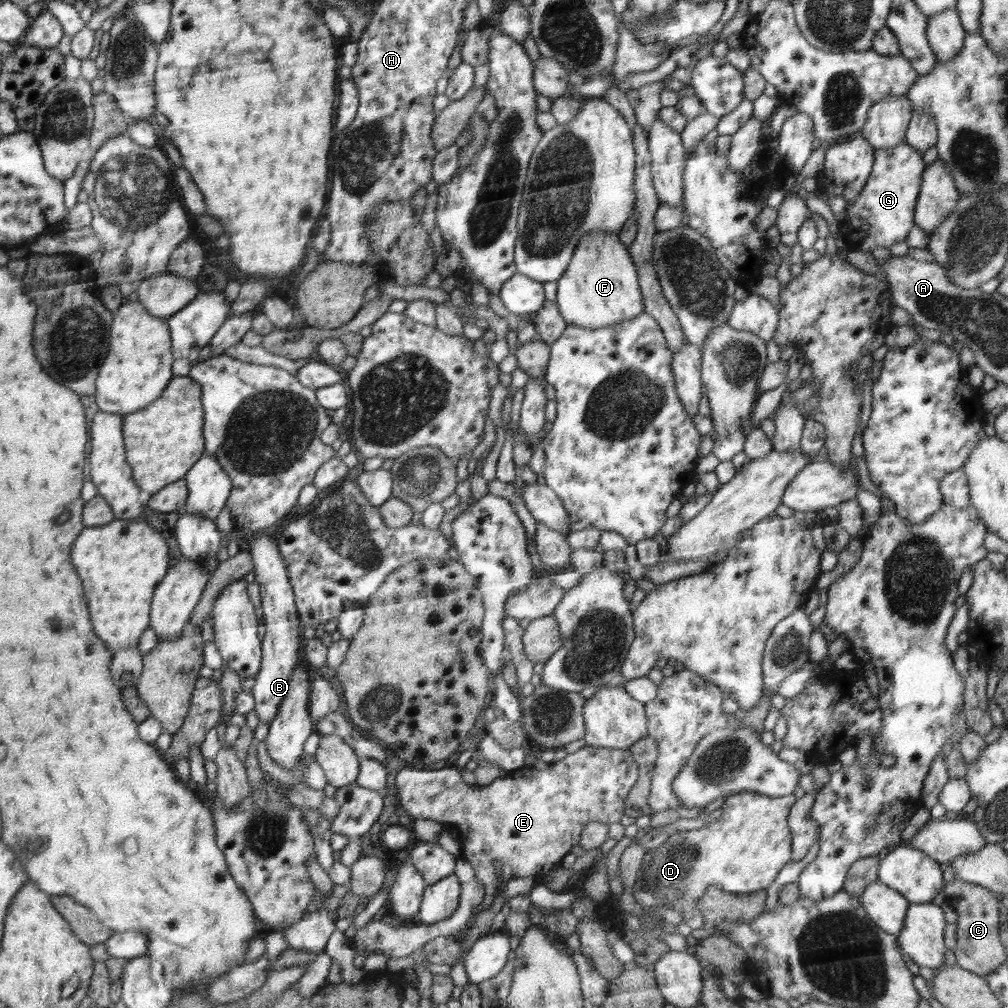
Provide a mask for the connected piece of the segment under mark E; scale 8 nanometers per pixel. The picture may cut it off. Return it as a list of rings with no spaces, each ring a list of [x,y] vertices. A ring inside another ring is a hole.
[[[586,745],[576,752],[568,753],[562,760],[550,763],[544,770],[524,765],[487,785],[464,784],[458,776],[457,767],[429,770],[403,767],[396,774],[395,785],[400,804],[408,815],[416,819],[424,818],[448,823],[456,829],[461,843],[461,857],[472,865],[476,878],[483,887],[483,901],[475,908],[473,920],[456,934],[461,936],[472,928],[477,914],[488,909],[494,902],[494,898],[500,894],[502,880],[508,882],[508,880],[532,876],[542,881],[540,876],[548,874],[556,862],[562,862],[562,858],[570,852],[570,849],[578,845],[585,824],[601,822],[610,825],[619,822],[625,815],[626,797],[638,777],[638,764],[628,749],[607,749]],[[494,862],[500,862],[502,880],[498,878]]]

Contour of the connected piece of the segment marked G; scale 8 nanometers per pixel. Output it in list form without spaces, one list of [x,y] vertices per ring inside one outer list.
[[[904,143],[886,149],[876,149],[874,153],[874,164],[872,172],[862,187],[859,197],[855,201],[848,201],[846,213],[843,218],[841,231],[846,243],[847,251],[860,251],[872,254],[875,248],[889,248],[900,242],[905,242],[915,224],[915,206],[920,194],[922,174],[925,170],[923,155],[914,147]]]

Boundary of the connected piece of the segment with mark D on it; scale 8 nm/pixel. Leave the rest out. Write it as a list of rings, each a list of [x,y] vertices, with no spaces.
[[[744,792],[744,793],[734,793],[727,797],[726,801],[722,804],[722,815],[720,819],[708,825],[708,827],[701,827],[699,829],[685,830],[685,831],[675,831],[671,837],[669,837],[664,843],[658,845],[657,848],[648,850],[647,855],[647,866],[642,869],[642,877],[640,877],[640,882],[638,882],[637,887],[642,891],[652,891],[653,893],[658,893],[663,899],[669,902],[670,908],[681,912],[684,918],[684,922],[691,926],[693,929],[702,928],[706,926],[703,916],[701,915],[700,906],[697,906],[699,898],[705,890],[709,888],[710,885],[718,885],[720,890],[725,890],[727,893],[753,893],[754,891],[759,891],[770,886],[778,872],[782,869],[788,862],[791,862],[791,830],[788,826],[788,815],[790,814],[793,805],[797,801],[793,794],[788,794],[781,797],[767,797],[766,795],[754,792]]]

